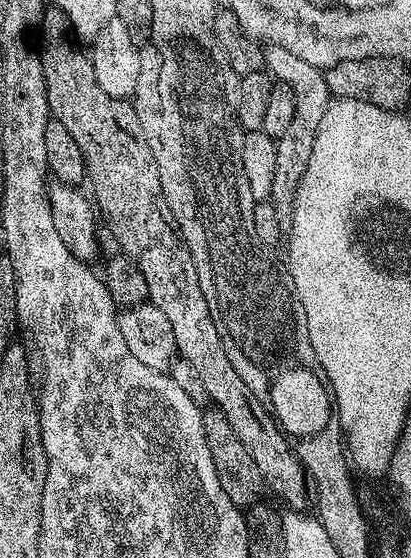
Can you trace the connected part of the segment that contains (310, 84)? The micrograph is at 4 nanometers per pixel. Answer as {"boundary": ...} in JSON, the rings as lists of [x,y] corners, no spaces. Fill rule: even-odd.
{"boundary":[[[265,45],[265,69],[274,82],[286,85],[295,95],[295,117],[291,119],[291,127],[276,138],[277,158],[275,159],[275,183],[273,184],[272,202],[278,207],[292,206],[297,188],[301,186],[303,175],[309,166],[311,151],[315,145],[315,135],[319,131],[319,123],[331,103],[331,94],[322,70],[311,67],[291,51],[283,51],[283,47]]]}

